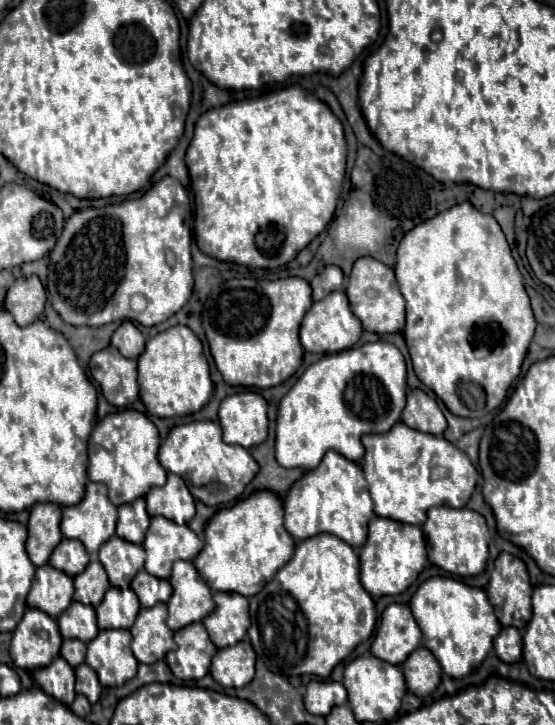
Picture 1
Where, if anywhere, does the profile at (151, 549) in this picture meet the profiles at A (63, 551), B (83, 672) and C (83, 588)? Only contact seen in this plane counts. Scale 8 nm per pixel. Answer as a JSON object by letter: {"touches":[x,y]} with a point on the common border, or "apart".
{"A":"apart","B":"apart","C":"apart"}

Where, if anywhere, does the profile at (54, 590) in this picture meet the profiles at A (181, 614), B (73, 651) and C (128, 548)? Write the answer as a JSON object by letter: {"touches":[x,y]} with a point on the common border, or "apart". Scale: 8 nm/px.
{"A":"apart","B":"apart","C":"apart"}

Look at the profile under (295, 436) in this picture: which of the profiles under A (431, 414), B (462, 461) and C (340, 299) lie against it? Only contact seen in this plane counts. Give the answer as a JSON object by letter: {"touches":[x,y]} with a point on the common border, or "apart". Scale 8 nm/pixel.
{"A":{"touches":[404,404]},"B":{"touches":[373,433]},"C":{"touches":[339,351]}}

